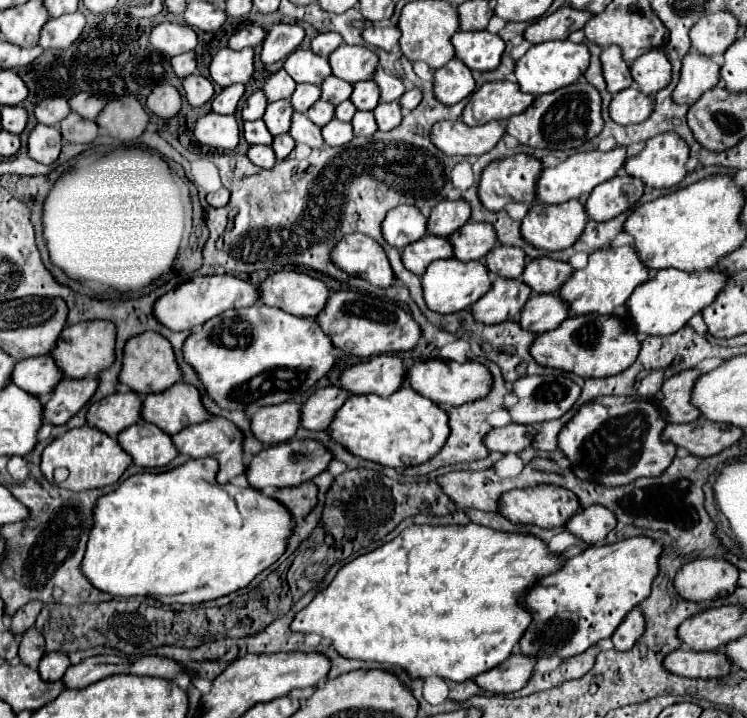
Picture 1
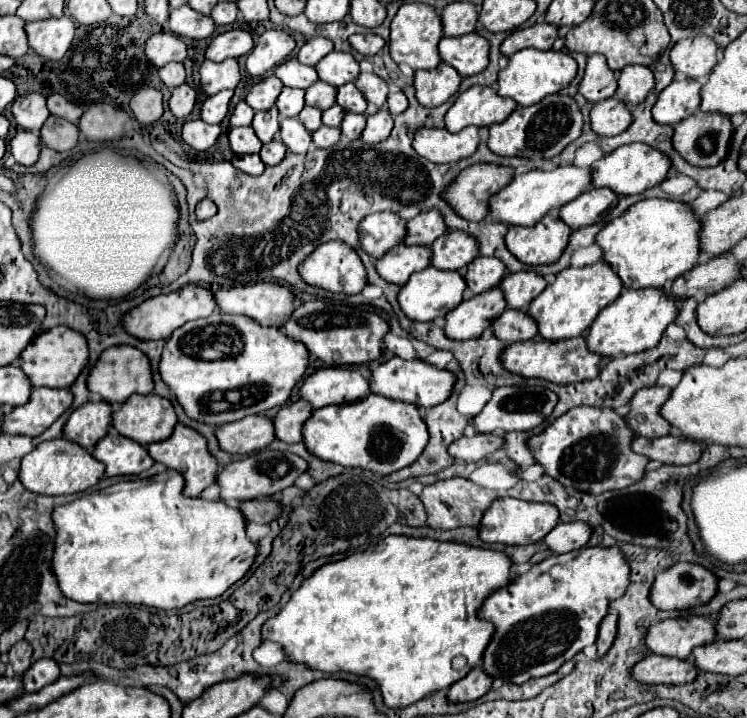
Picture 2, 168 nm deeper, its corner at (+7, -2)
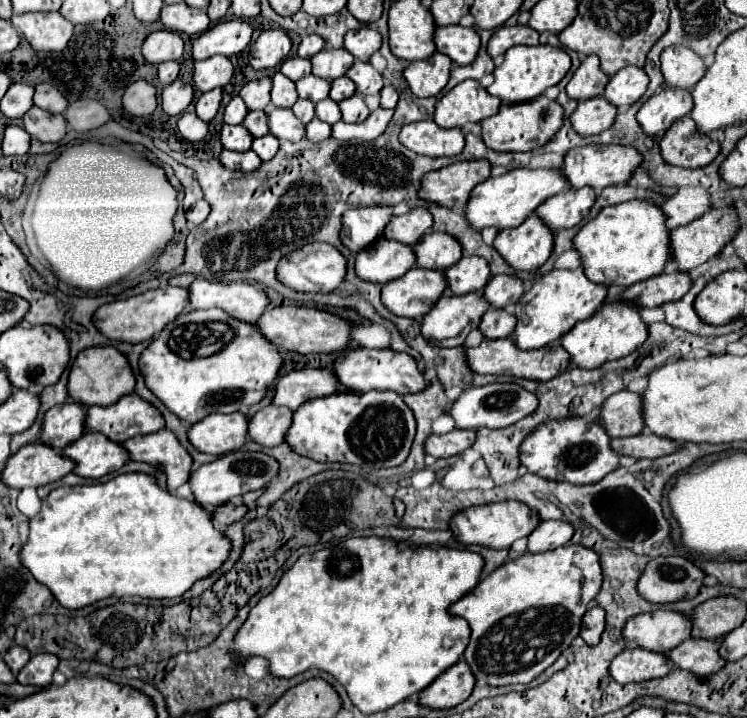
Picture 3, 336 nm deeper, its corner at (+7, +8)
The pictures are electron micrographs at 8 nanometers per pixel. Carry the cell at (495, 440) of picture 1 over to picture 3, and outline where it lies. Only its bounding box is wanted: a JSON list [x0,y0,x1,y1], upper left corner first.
[425,430,477,458]

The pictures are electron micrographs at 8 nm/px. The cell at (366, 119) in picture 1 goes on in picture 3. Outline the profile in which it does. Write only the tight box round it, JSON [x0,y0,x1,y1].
[339,96,369,122]

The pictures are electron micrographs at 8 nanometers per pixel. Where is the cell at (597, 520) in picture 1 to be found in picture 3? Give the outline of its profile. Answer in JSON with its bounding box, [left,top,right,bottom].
[529,520,575,552]

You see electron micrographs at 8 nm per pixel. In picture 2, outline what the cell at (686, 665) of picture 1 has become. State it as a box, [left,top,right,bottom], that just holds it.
[631,654,697,684]

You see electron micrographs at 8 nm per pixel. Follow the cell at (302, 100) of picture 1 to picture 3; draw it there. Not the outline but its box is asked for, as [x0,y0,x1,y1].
[271,72,297,108]

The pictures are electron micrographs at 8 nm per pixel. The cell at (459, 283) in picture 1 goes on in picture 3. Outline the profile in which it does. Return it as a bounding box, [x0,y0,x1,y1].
[381,266,445,320]

